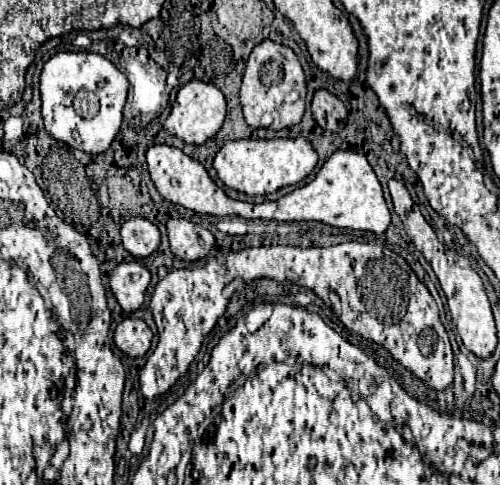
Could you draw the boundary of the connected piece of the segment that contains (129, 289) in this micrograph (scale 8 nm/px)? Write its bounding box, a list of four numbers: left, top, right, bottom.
[110,262,150,312]

